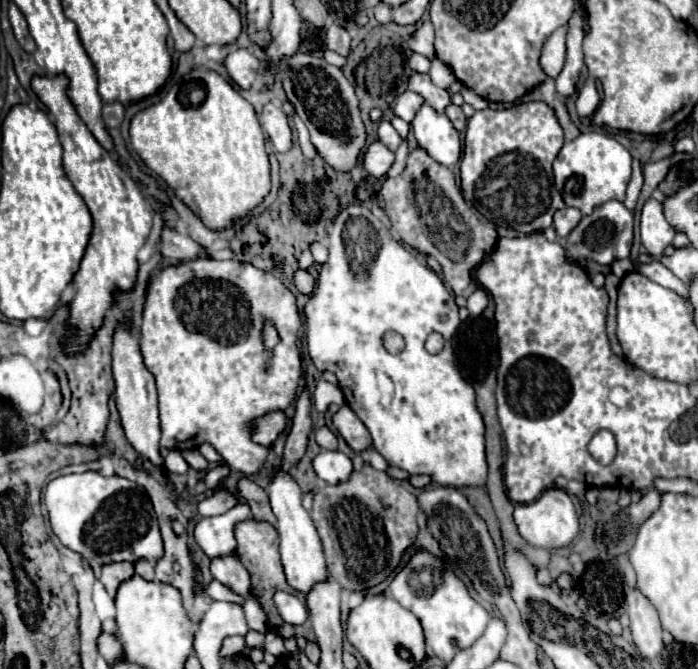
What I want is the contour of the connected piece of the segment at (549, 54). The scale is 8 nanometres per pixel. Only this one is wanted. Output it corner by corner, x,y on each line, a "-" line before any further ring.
561,26
545,42
545,48
541,54
541,66
543,66
545,74
551,78
557,78
565,64
565,52
567,52
565,38
567,38
567,26

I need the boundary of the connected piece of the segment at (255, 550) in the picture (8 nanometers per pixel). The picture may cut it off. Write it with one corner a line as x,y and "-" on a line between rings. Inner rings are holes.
243,520
235,524
235,538
237,538
237,558
241,560
241,564
247,568
249,576
251,576
251,586
253,586
253,594
259,598
259,604
263,606
267,618
269,618
269,628
277,630
277,608
273,604
273,594
277,590
285,590
291,592
293,588
289,588
283,568
281,568
281,560
279,560
279,536
277,530
269,524
269,522
257,522
257,520

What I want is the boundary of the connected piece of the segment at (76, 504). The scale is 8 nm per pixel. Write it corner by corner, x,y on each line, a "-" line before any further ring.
99,472
59,476
45,488
45,506
55,536
63,546
79,552
93,570
115,562
157,562
163,556
163,540
153,504
147,492
127,478
107,478

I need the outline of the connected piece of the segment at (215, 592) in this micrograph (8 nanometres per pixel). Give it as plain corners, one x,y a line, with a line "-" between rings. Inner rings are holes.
213,580
211,584
207,584
205,588
207,596
211,600
227,600
227,602
237,602
237,604
243,604
243,598
239,598
235,592
229,592
229,588
225,588
221,582

